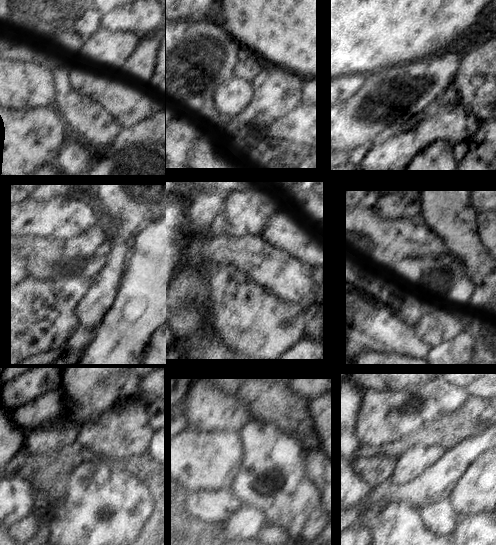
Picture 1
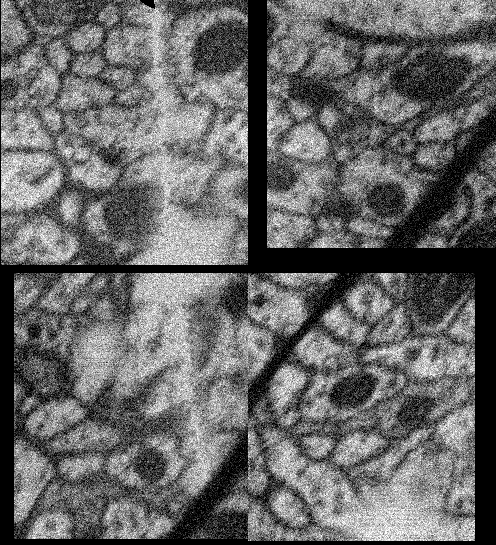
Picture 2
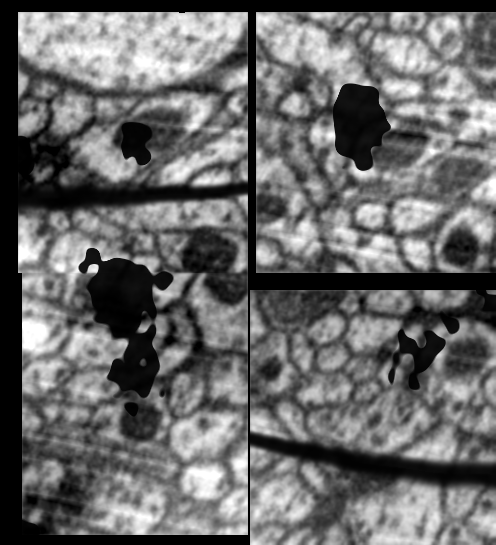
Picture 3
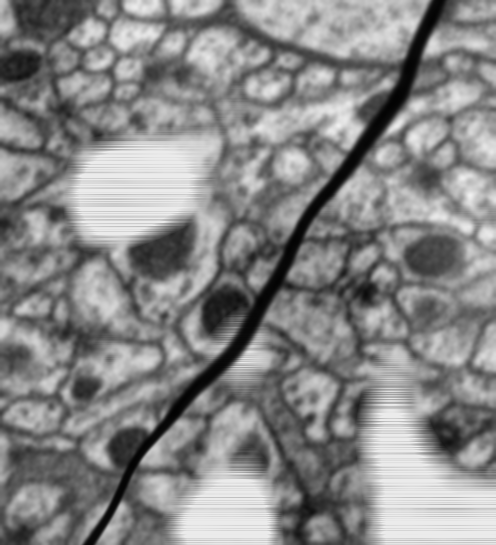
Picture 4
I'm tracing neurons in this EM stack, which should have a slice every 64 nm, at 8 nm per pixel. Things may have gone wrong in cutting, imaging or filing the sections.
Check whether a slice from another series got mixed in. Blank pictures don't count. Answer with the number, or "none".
none

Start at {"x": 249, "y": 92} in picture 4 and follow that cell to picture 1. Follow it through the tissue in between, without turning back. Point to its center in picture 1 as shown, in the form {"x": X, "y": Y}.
{"x": 231, "y": 98}

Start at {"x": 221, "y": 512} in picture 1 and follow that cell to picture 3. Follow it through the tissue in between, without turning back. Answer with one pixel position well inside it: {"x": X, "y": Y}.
{"x": 207, "y": 482}

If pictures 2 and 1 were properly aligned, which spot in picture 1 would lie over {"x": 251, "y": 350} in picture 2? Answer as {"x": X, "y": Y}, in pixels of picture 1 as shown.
{"x": 264, "y": 324}

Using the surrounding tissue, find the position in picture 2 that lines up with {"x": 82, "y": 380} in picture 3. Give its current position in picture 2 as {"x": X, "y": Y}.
{"x": 92, "y": 425}

